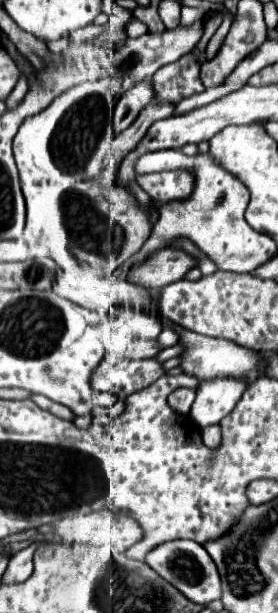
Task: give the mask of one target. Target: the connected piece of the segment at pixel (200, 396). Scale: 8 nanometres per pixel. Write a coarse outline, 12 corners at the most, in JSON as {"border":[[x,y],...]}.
{"border":[[232,377],[200,381],[190,417],[220,423],[248,383]]}

